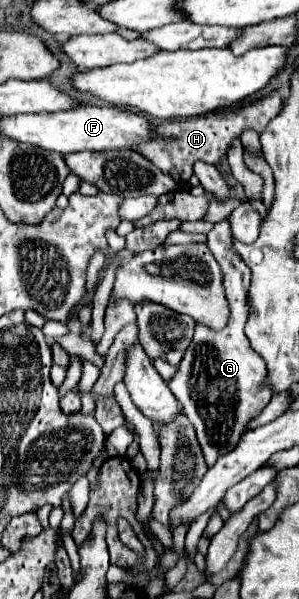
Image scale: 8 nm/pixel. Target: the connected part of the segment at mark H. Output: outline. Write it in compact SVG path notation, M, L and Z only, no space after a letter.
M271 93L269 97L261 99L259 103L247 105L247 107L231 107L225 111L209 113L197 119L185 119L185 121L165 121L159 125L157 139L143 143L141 147L133 147L133 151L141 151L151 163L157 163L161 171L173 175L179 183L187 183L187 179L193 173L195 161L205 161L217 165L223 157L227 157L227 151L231 149L231 143L243 135L243 131L253 129L257 133L263 133L267 123L275 119L283 109L283 101L277 93Z

